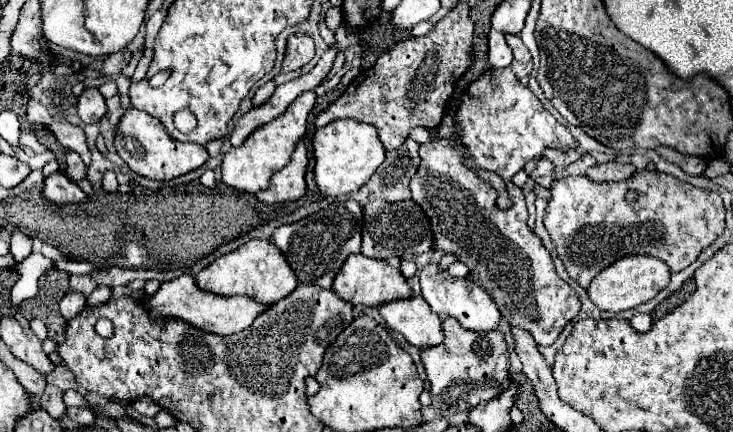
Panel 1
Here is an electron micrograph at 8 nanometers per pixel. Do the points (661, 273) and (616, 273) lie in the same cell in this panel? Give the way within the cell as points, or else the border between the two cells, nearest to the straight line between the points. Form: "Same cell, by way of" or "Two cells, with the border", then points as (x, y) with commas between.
Same cell, by way of (641, 269)

